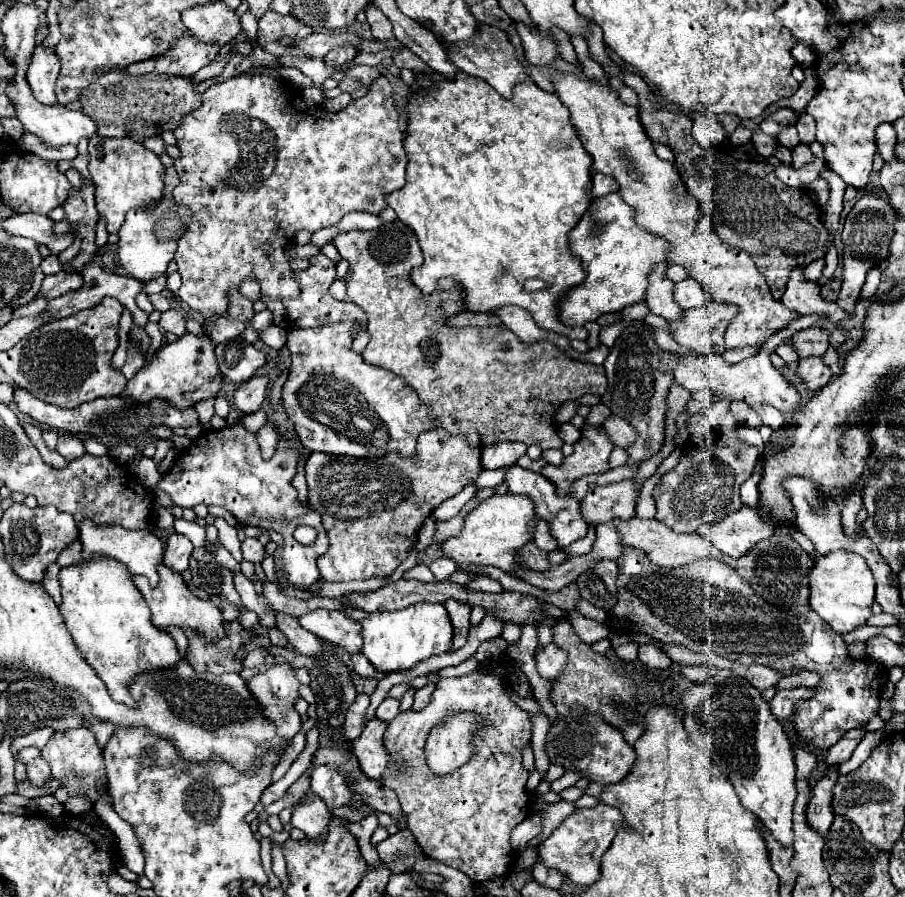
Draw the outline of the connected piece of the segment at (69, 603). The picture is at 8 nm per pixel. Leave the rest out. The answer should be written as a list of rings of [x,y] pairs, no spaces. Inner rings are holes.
[[[94,556],[90,562],[60,570],[62,606],[60,614],[74,644],[84,660],[96,670],[108,688],[108,694],[130,708],[136,706],[128,688],[134,676],[146,670],[166,670],[180,660],[174,638],[166,630],[158,630],[150,622],[150,608],[142,594],[132,584],[132,574],[126,566]]]

